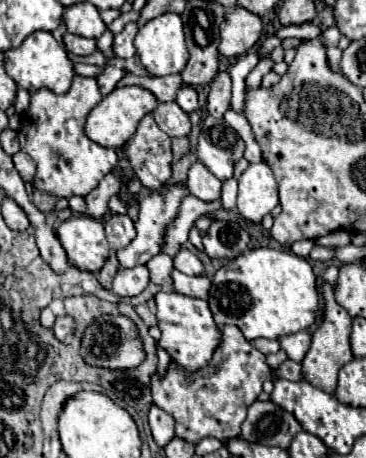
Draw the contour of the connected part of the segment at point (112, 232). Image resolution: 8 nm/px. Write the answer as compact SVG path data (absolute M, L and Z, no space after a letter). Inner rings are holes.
M111 215L105 221L105 235L111 249L123 249L135 239L135 227L129 215Z

